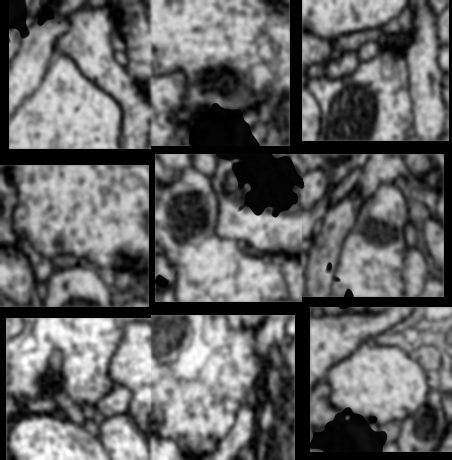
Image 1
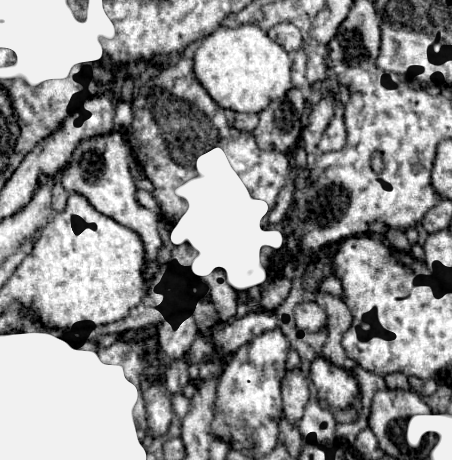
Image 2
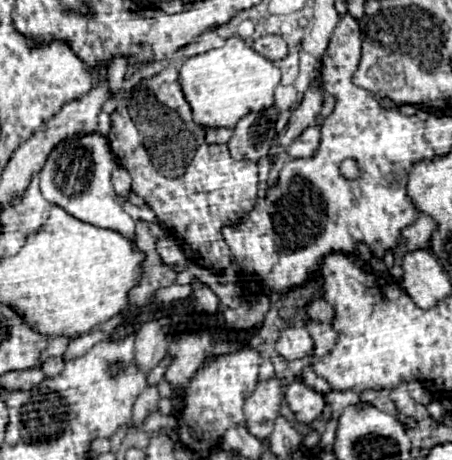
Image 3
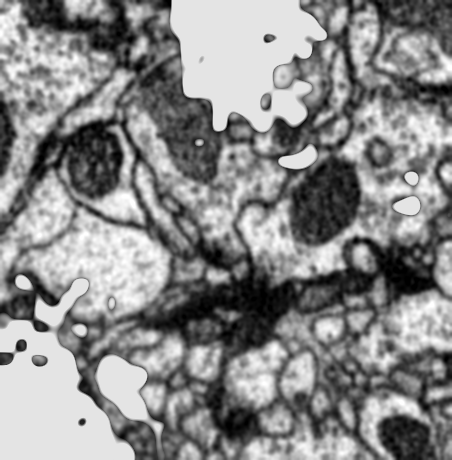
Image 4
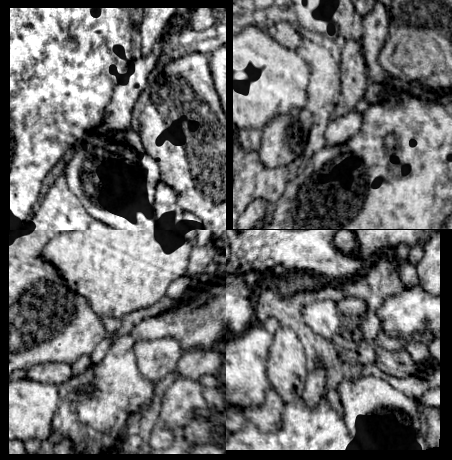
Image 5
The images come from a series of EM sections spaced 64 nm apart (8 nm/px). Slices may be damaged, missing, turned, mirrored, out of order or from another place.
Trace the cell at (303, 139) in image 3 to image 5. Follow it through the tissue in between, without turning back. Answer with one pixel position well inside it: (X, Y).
(339, 131)

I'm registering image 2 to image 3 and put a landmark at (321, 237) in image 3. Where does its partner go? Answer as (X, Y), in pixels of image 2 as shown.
(346, 224)

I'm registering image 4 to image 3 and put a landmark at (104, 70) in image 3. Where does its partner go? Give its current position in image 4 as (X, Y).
(117, 63)

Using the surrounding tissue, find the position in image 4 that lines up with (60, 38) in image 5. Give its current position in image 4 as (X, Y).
(41, 26)

